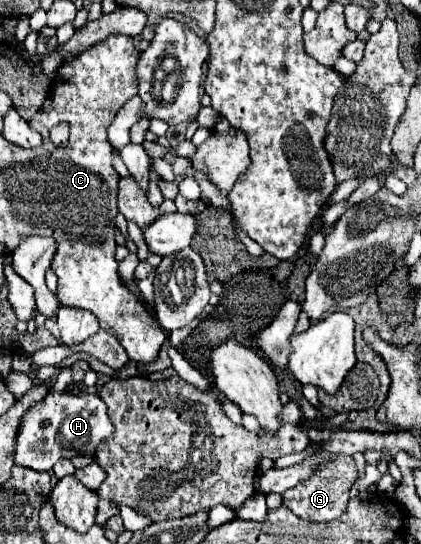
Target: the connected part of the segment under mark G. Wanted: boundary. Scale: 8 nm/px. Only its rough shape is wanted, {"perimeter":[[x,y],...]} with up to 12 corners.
{"perimeter":[[352,456],[324,462],[282,500],[302,520],[330,522],[356,482]]}

